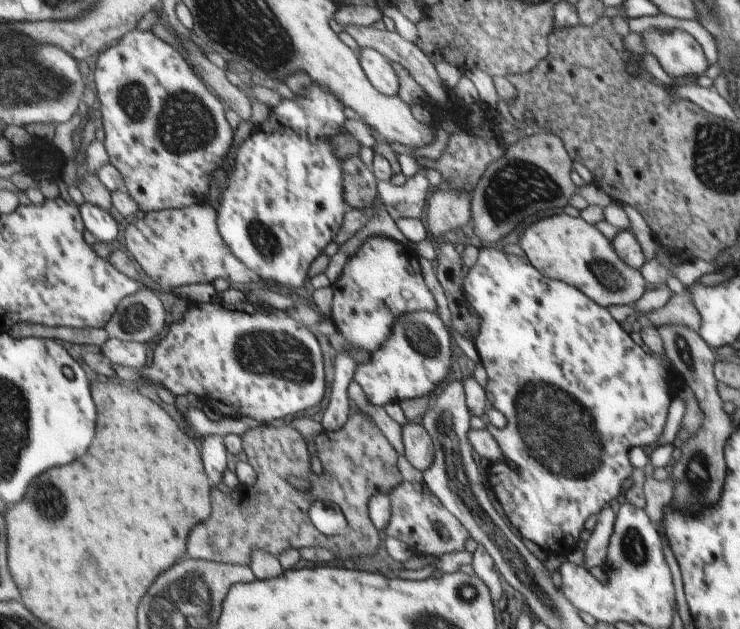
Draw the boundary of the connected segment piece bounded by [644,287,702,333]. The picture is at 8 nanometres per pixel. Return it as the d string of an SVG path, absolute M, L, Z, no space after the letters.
M684 287L684 291L680 294L673 293L670 297L670 300L656 310L644 314L650 322L656 327L660 326L686 326L686 328L692 328L695 332L698 333L700 330L700 313L692 304L692 296L690 292Z

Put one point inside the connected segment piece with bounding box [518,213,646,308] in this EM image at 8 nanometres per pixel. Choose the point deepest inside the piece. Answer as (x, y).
(562, 247)

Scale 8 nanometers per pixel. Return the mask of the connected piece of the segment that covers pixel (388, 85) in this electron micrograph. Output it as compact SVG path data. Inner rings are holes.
M359 48L359 50L363 71L367 73L371 83L386 96L398 95L400 82L394 64L374 48Z

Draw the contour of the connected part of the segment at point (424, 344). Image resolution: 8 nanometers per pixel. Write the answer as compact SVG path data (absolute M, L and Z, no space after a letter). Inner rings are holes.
M430 310L402 311L395 316L391 336L384 344L371 353L370 360L356 364L353 381L357 382L370 404L386 406L401 400L416 398L416 376L420 397L430 394L436 384L446 378L452 364L451 338L447 325L436 312Z

